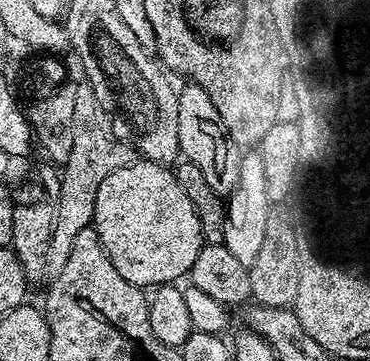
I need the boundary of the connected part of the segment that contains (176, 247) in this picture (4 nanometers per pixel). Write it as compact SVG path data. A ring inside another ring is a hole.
M144 159L119 167L119 171L111 171L111 175L103 179L99 195L95 199L92 228L97 230L97 237L111 263L115 263L115 271L119 271L119 275L123 275L127 283L142 287L180 282L180 277L184 278L195 263L203 244L199 215L195 215L191 199L187 199L183 187L179 187L176 172L172 168Z

